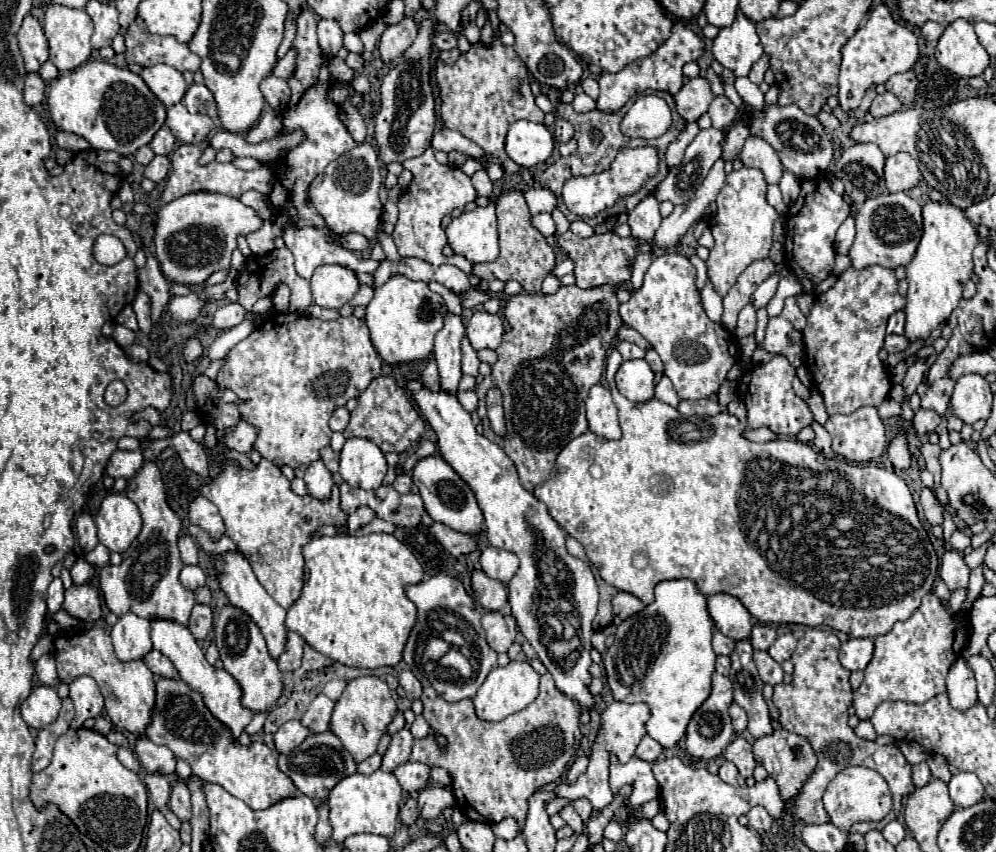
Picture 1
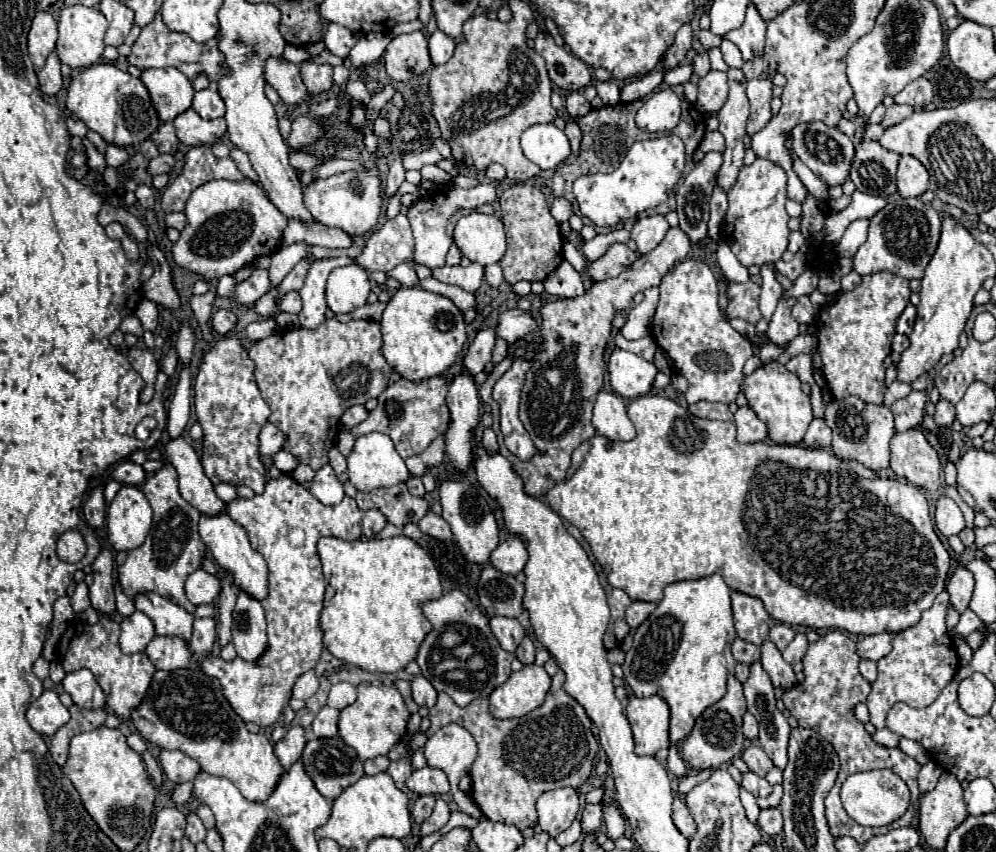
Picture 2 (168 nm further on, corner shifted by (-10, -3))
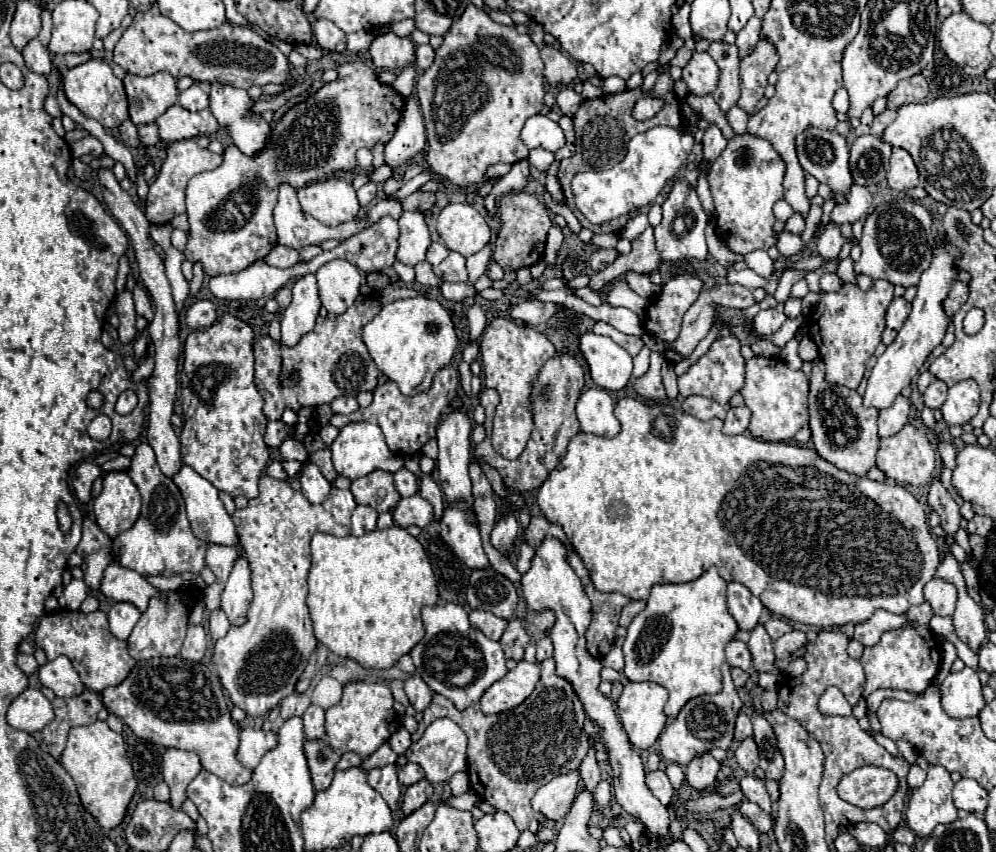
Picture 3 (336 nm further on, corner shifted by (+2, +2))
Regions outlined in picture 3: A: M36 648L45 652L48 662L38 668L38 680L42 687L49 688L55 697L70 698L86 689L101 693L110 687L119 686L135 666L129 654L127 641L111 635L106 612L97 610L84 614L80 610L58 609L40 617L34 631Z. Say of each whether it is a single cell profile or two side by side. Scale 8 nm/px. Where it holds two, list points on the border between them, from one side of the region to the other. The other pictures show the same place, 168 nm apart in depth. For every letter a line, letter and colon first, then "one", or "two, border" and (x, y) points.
A: two, border (48, 661), (61, 654), (68, 657), (86, 688)

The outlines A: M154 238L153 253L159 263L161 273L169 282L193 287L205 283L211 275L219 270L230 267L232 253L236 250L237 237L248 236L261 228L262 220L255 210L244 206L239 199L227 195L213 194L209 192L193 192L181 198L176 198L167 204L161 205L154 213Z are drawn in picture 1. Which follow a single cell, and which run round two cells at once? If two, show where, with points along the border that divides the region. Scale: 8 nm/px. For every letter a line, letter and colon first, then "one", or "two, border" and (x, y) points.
A: one

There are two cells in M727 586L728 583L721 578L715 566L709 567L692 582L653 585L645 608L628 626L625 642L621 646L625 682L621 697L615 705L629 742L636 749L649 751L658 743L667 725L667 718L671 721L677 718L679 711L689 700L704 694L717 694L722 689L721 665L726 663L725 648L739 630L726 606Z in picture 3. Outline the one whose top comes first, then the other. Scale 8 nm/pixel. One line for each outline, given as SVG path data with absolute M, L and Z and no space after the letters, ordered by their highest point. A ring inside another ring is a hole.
M715 566L709 567L692 582L653 585L645 608L635 616L626 630L625 642L621 646L624 654L623 678L628 682L655 682L663 686L668 692L664 711L671 721L677 718L679 711L692 698L717 694L722 689L721 665L726 663L725 648L739 630L726 606L727 586L728 583L721 578Z
M624 682L621 697L615 702L616 713L620 718L621 725L627 733L629 742L639 750L649 751L654 744L658 743L660 735L667 725L665 705L668 701L668 692L655 682Z

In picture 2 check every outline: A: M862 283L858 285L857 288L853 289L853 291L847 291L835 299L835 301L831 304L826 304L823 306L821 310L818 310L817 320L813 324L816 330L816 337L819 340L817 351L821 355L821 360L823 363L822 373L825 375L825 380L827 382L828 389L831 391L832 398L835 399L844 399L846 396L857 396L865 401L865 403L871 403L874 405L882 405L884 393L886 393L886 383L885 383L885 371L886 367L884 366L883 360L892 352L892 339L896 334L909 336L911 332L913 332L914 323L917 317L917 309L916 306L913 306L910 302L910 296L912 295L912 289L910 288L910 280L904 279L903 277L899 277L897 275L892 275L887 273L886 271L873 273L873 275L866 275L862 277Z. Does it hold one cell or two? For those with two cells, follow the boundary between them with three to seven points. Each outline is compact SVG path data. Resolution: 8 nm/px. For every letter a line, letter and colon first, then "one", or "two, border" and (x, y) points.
A: two, border (910, 302), (897, 317), (895, 324), (896, 333)

